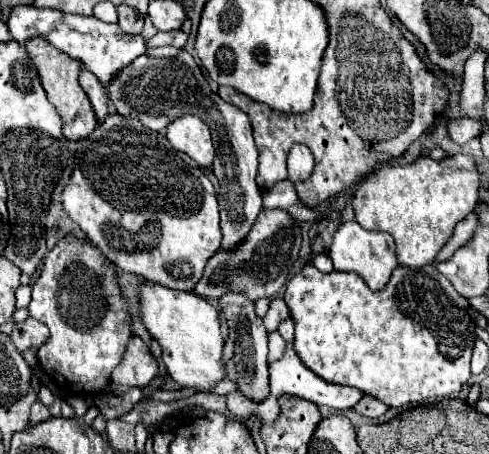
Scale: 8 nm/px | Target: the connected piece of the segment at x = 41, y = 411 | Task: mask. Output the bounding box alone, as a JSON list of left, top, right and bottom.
[29,402,51,426]

